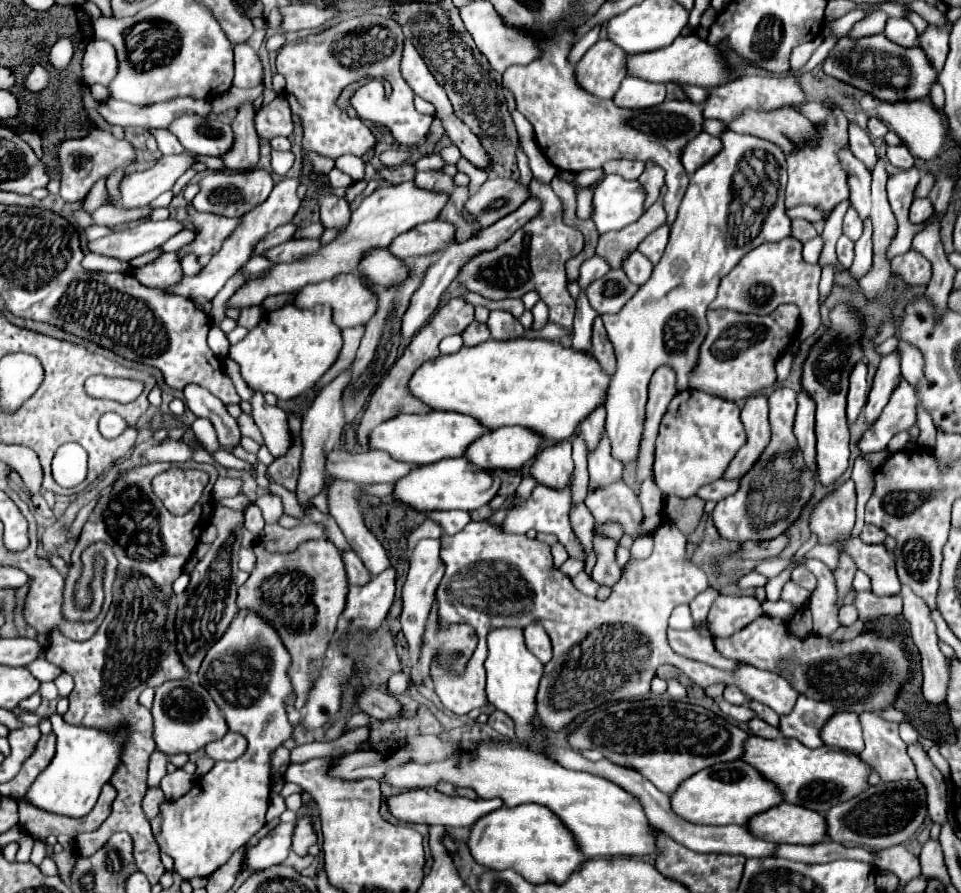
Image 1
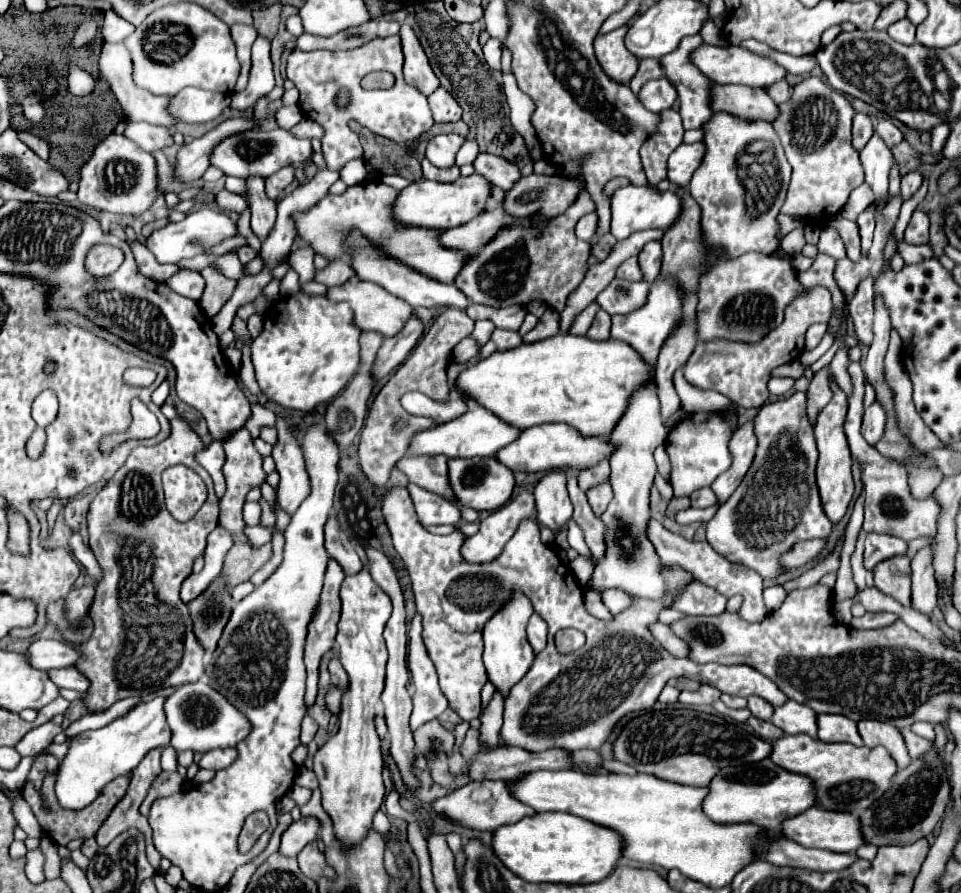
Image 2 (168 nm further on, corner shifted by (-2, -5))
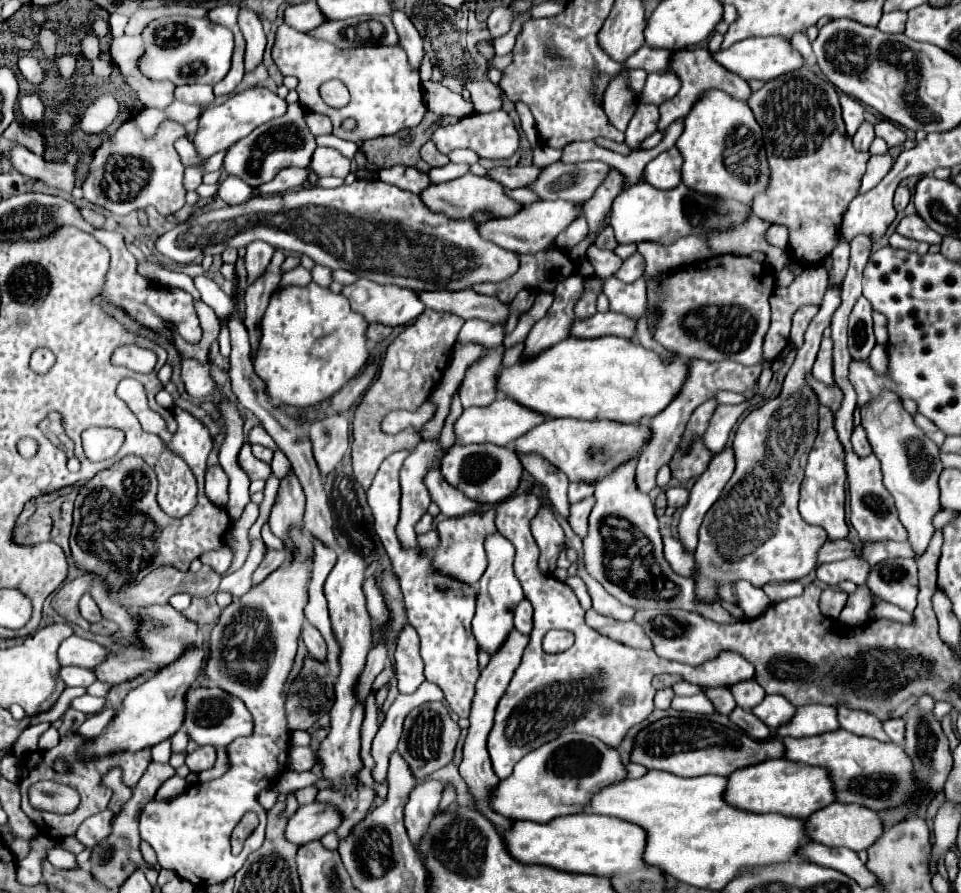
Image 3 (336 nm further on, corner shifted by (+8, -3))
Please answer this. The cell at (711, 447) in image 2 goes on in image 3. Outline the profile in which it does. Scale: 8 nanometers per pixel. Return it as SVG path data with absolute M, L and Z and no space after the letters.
M697 440L697 444L693 444L693 448L689 448L689 454L685 452L685 456L681 456L681 444L677 446L677 452L673 454L673 460L669 462L671 468L671 476L679 482L687 482L691 478L699 478L705 468L709 466L713 454L711 450L703 444L703 440Z

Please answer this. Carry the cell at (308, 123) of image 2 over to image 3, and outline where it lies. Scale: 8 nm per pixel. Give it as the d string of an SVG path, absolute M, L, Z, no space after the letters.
M307 112L305 114L305 122L307 122L307 128L313 132L313 136L321 136L321 134L329 134L331 132L331 120L323 114L313 114L313 112Z

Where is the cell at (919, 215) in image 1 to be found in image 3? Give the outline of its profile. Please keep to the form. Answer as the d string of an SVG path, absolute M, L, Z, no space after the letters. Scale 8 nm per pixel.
M913 214L913 216L905 216L899 224L897 224L897 232L905 238L917 240L917 242L927 242L927 244L941 244L941 236L937 232L933 232L921 216Z

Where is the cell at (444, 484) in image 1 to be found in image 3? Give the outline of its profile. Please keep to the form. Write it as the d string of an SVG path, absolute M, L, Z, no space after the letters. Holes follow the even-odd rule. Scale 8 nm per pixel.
M455 444L443 458L441 458L441 474L443 478L459 488L469 500L477 500L479 504L499 504L505 500L517 486L521 478L521 462L517 454L505 446L491 446L491 444L471 444L471 446L459 446ZM493 454L493 464L491 464Z

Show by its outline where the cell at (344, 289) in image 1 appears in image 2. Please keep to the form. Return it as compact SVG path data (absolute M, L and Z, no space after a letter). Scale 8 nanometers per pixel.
M357 276L351 278L351 282L345 282L341 286L329 288L327 298L331 298L333 302L349 300L349 304L351 304L351 308L355 312L355 324L361 330L375 330L375 332L381 332L383 336L395 336L397 332L401 332L405 322L415 314L415 308L409 306L405 300L395 298L385 288L381 288L377 284L371 284L371 282L363 282Z

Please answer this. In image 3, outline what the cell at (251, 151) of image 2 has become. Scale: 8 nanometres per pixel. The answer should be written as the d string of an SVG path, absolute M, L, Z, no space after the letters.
M289 104L285 116L261 124L257 130L253 130L241 142L229 146L225 152L225 158L223 158L223 168L227 174L239 176L243 182L257 188L259 184L273 180L277 176L277 172L283 168L309 166L309 160L311 160L311 154L315 148L317 148L315 136L305 126L301 106Z

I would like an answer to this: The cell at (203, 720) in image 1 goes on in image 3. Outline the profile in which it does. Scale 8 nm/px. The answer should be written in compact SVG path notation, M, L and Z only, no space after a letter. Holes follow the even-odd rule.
M191 688L185 694L185 720L183 720L183 730L189 734L189 738L201 740L195 742L199 746L213 744L213 746L227 746L239 736L249 736L253 732L253 718L251 712L245 708L245 704L223 692L221 688ZM217 740L217 742L213 742Z

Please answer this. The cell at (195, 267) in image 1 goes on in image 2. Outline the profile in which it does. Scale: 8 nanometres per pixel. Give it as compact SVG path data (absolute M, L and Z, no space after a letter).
M253 406L253 416L247 420L245 428L251 432L253 438L259 438L259 432L261 428L265 426L275 426L275 414L267 408L261 408L261 406Z

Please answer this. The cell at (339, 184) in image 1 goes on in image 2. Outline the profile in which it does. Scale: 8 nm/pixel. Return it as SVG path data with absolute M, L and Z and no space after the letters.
M357 158L357 160L351 160L343 166L341 170L341 180L347 184L347 186L353 186L353 184L359 184L367 178L367 168L365 168L365 160L363 158Z

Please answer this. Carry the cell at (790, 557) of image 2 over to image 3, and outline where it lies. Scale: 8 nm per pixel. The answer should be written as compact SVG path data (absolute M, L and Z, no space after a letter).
M827 540L821 546L821 552L817 552L817 564L825 564L825 562L835 562L835 560L843 560L853 556L853 544L847 540Z

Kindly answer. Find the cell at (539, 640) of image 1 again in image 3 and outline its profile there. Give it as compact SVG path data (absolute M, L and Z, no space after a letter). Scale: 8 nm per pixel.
M523 600L517 610L515 610L515 628L529 636L531 634L531 628L533 628L533 606L529 600Z

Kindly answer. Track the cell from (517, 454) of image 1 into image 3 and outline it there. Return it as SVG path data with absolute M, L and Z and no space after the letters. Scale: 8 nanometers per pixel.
M549 418L521 438L517 438L513 442L513 448L517 454L539 454L541 458L563 470L573 482L583 480L595 484L607 472L635 456L647 438L649 430L635 424L617 424L609 420L583 422L573 418Z

